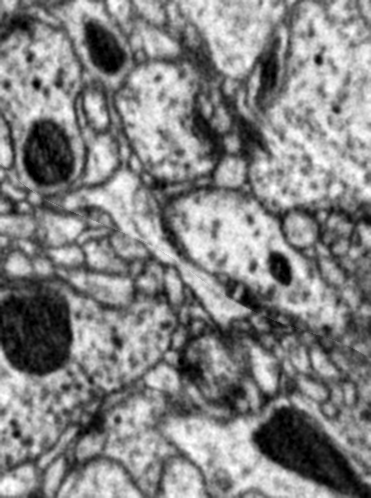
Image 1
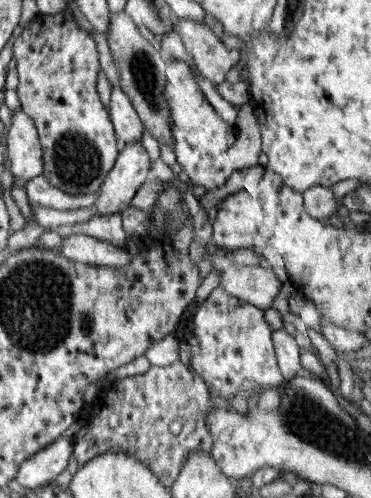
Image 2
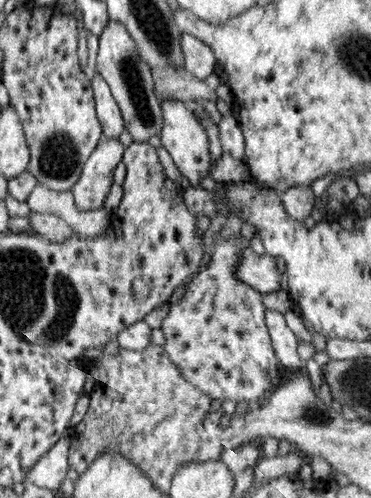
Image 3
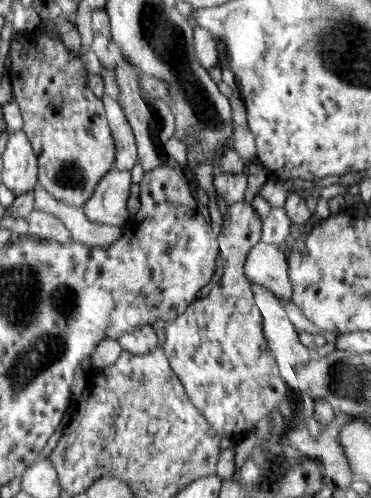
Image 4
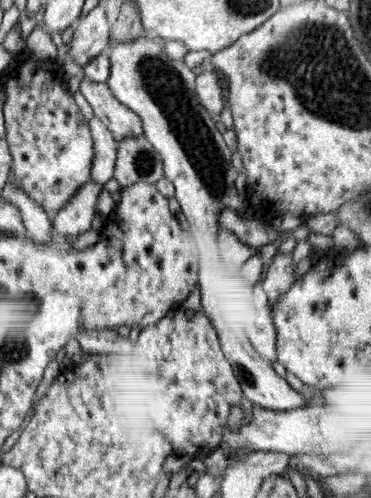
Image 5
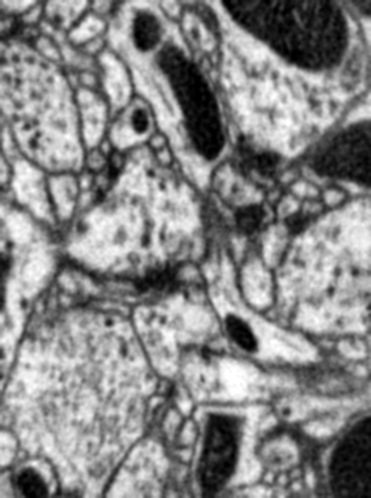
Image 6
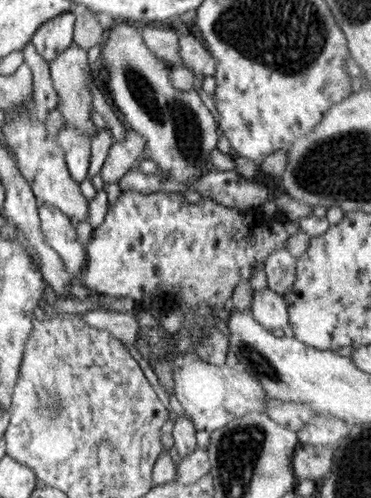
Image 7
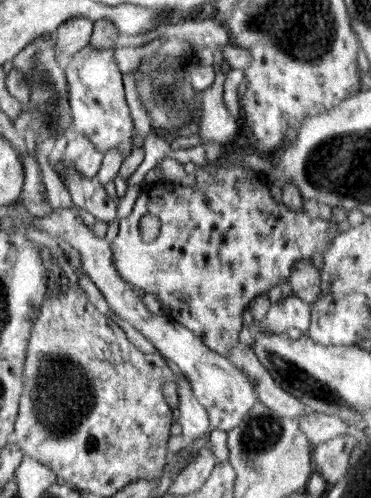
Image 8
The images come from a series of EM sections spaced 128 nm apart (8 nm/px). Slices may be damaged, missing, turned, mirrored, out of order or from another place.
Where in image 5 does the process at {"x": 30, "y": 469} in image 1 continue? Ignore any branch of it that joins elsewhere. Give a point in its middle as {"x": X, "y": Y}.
{"x": 7, "y": 486}

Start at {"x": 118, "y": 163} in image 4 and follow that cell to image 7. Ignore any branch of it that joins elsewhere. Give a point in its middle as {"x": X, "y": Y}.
{"x": 77, "y": 146}

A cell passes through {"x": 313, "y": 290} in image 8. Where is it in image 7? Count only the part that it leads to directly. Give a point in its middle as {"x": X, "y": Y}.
{"x": 281, "y": 267}

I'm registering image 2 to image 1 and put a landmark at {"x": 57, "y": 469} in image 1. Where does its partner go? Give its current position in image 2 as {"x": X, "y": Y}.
{"x": 74, "y": 451}

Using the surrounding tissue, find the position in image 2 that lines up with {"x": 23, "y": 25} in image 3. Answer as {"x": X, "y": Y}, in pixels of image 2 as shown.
{"x": 32, "y": 39}

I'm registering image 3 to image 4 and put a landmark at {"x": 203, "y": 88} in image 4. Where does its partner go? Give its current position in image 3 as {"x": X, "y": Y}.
{"x": 194, "y": 95}

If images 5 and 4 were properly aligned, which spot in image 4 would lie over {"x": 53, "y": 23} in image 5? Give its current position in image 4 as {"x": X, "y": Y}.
{"x": 56, "y": 13}

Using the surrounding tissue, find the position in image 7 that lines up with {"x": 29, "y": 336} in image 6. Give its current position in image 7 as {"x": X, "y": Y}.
{"x": 41, "y": 364}

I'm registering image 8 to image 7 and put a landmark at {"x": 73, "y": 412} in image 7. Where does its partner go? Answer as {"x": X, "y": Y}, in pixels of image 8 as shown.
{"x": 92, "y": 407}

